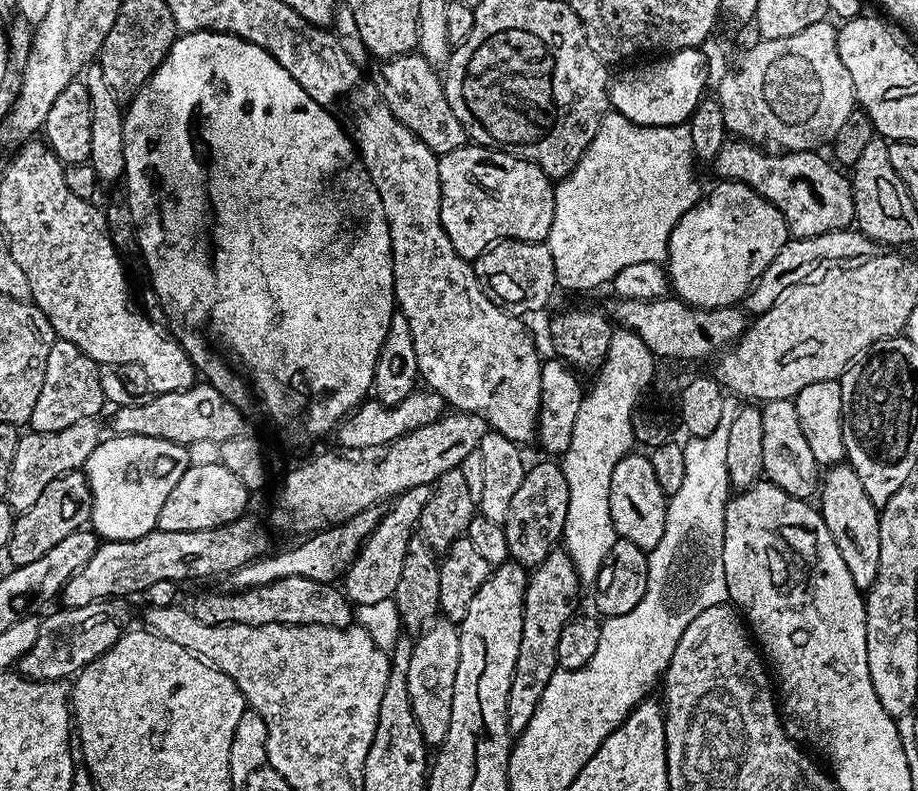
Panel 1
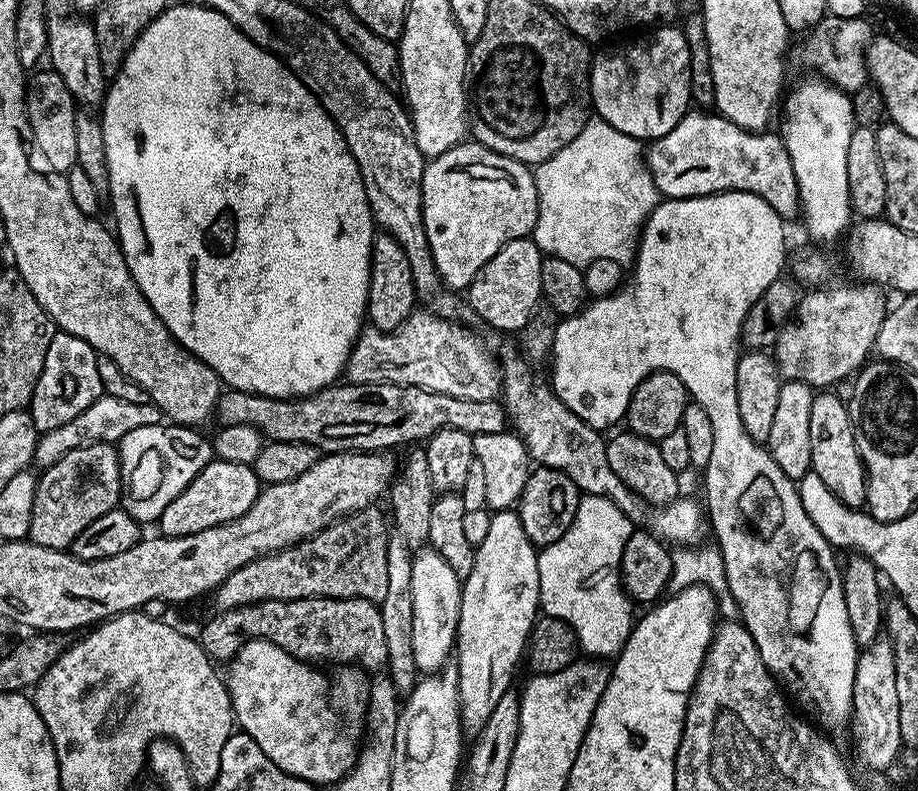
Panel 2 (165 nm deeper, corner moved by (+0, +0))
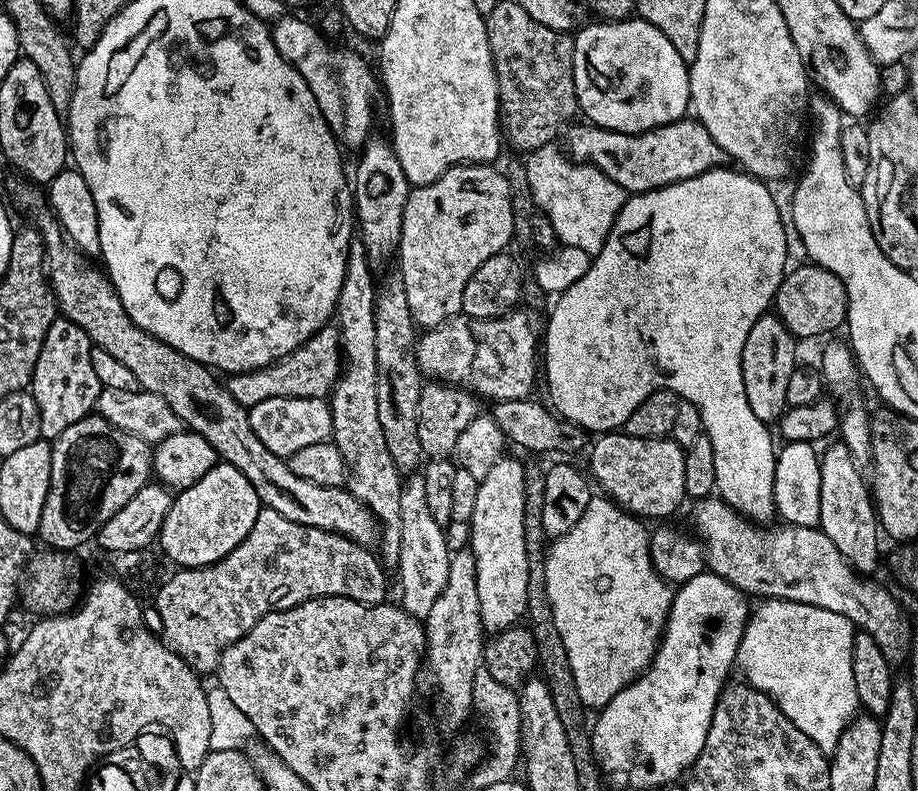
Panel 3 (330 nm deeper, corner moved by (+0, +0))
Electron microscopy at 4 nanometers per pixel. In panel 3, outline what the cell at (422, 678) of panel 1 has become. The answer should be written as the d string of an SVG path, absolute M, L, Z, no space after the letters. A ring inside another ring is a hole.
M412 474L402 484L402 554L400 555L400 600L399 607L418 621L428 619L434 602L446 587L446 578L450 575L450 553L446 546L444 528L434 522L430 514L430 505L426 502L426 482L423 475Z

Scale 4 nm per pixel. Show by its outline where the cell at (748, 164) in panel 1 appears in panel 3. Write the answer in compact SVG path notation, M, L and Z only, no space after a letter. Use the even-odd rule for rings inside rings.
M695 118L676 120L673 124L661 123L647 130L625 130L623 132L615 132L609 128L597 128L591 122L583 123L573 123L567 129L567 132L569 131L567 155L581 164L593 164L595 168L602 170L602 174L606 174L606 178L618 182L618 186L622 186L628 194L653 192L655 188L665 188L671 184L689 180L703 172L719 169L723 165L720 163L725 163L726 160L724 151L718 146L718 142L710 138L710 130L706 130L706 126L702 126Z

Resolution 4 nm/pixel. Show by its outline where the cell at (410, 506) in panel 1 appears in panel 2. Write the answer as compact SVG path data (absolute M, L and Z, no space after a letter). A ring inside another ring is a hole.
M376 506L363 508L361 512L345 516L308 540L300 540L294 546L284 548L280 552L272 552L242 566L242 570L234 570L230 578L226 578L217 586L214 593L217 604L215 607L225 610L257 604L263 600L305 600L311 596L362 598L373 602L386 598L386 554L390 539L390 524L386 516L384 521L384 516L378 509Z

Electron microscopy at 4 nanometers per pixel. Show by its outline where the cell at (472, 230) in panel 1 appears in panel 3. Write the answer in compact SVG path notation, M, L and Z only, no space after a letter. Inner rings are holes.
M488 162L456 164L452 168L447 168L434 182L415 185L408 193L406 206L402 210L402 238L400 239L400 251L398 253L398 265L400 264L398 275L406 290L406 302L410 306L410 314L412 315L413 321L421 329L436 328L452 316L461 315L462 293L466 291L466 282L470 282L474 270L478 270L478 266L482 266L482 262L486 262L486 258L505 251L509 247L512 231L514 230L514 210L511 209L510 186L503 171L499 167L492 167L496 166Z

